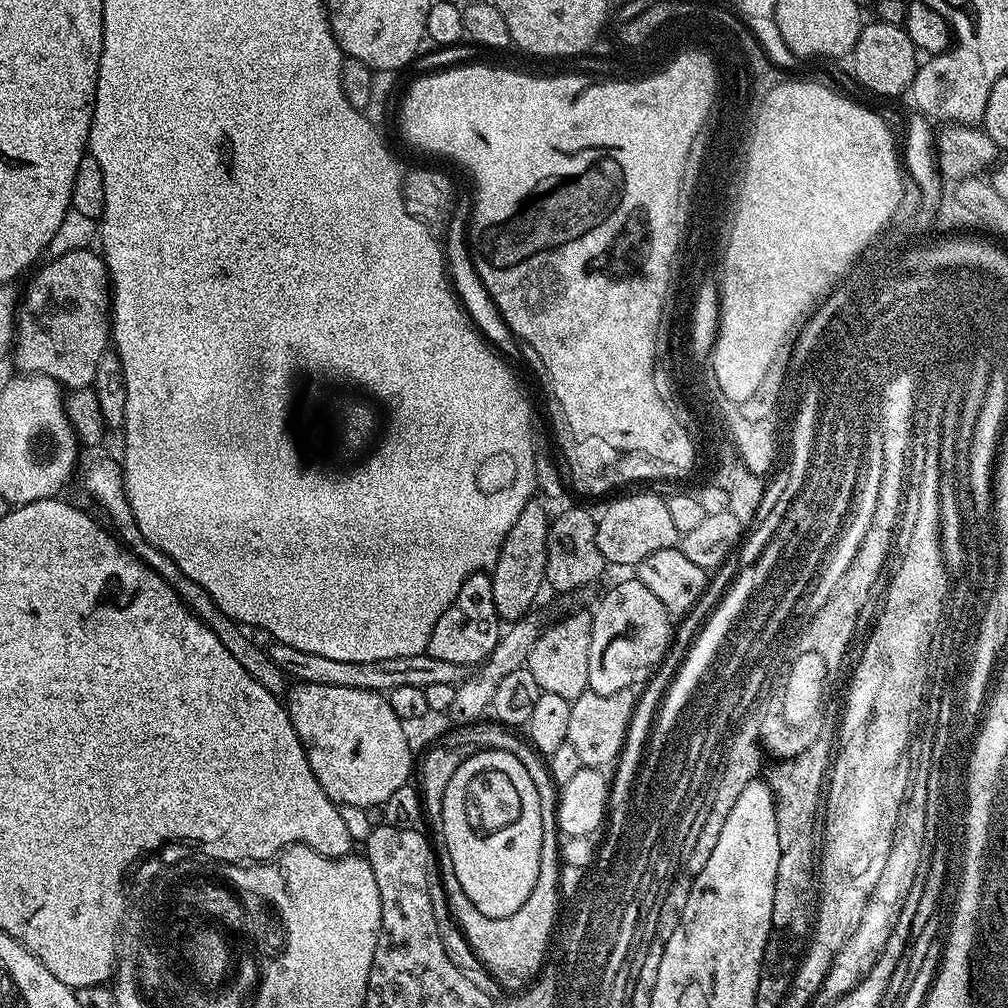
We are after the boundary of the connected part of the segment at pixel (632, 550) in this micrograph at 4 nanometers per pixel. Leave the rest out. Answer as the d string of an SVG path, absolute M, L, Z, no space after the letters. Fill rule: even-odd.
M636 492L633 496L620 496L604 513L599 513L596 521L596 541L598 550L602 550L602 558L609 565L628 564L634 566L642 562L642 558L647 558L649 554L654 554L654 550L666 550L677 547L682 534L674 526L670 518L668 501L662 495L655 496L652 492Z

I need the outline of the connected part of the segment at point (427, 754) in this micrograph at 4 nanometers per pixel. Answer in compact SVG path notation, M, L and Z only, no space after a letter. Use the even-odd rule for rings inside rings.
M432 746L423 753L424 761L418 764L418 791L422 801L422 812L426 817L426 824L432 827L430 839L432 842L432 851L436 854L436 862L440 865L440 884L444 887L444 899L447 903L448 910L452 914L452 921L459 928L460 933L464 935L464 941L468 947L472 949L475 959L501 984L504 988L509 988L510 993L516 994L521 990L527 989L529 985L536 979L535 976L541 975L542 969L545 967L544 955L548 952L548 943L552 940L552 927L556 924L556 911L562 904L560 895L560 870L562 867L560 845L561 841L558 837L561 835L560 823L556 817L556 806L558 803L558 785L552 781L552 776L548 772L548 765L542 759L539 752L531 746L525 746L519 749L518 755L522 766L526 766L526 770L530 774L530 778L534 782L534 790L538 790L538 806L542 806L542 854L540 855L540 873L538 874L538 882L534 882L534 890L530 894L530 898L526 898L526 902L522 902L522 906L518 906L518 910L514 910L514 914L510 914L506 918L490 918L486 914L482 914L482 910L472 907L470 898L466 898L466 890L462 890L462 886L458 882L458 874L454 874L454 862L450 862L450 850L446 850L446 842L444 835L440 833L442 830L442 802L446 794L446 786L450 782L450 778L454 774L454 770L458 770L458 766L463 762L465 753L459 752L456 748L438 748L440 746Z

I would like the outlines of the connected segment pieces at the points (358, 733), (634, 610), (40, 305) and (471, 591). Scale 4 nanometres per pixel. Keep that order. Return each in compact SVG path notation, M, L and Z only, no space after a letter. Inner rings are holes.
M317 684L291 685L286 696L288 717L298 738L308 751L310 770L318 778L318 786L339 806L349 804L365 810L383 806L386 798L398 790L398 786L409 783L414 776L414 754L402 734L402 720L390 706L387 695L370 690L350 690L346 686L318 686Z
M634 578L621 582L600 600L600 605L592 612L592 637L590 638L590 678L589 689L598 694L614 694L623 688L636 688L643 685L659 668L669 643L673 638L674 624L668 611Z
M91 247L53 256L31 273L28 289L23 289L16 314L14 347L10 353L21 373L54 378L65 389L91 388L98 358L110 348L110 281L104 257Z
M487 571L475 572L462 582L458 598L438 618L438 626L430 634L427 655L442 658L442 662L458 662L465 666L479 666L498 646L502 635L502 621L495 610L491 575ZM472 664L472 665L471 665Z

